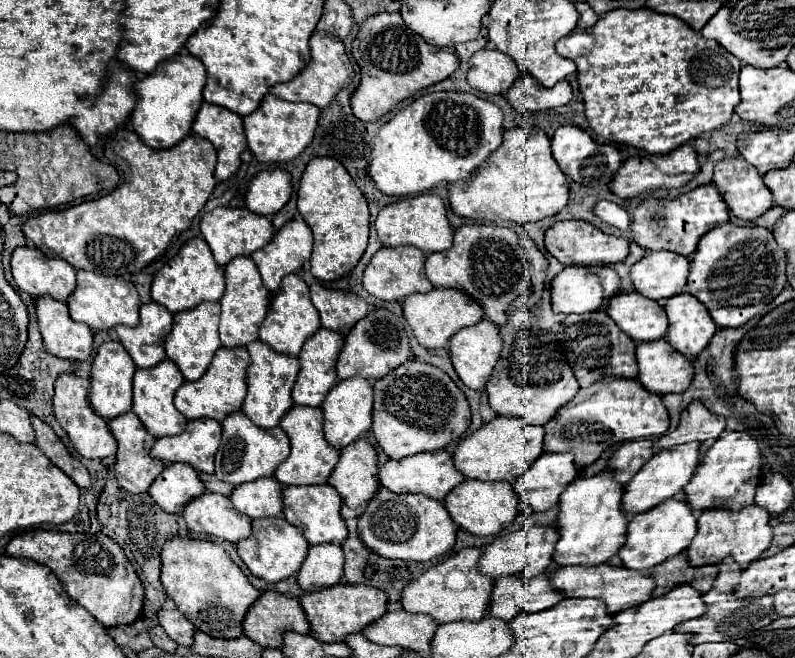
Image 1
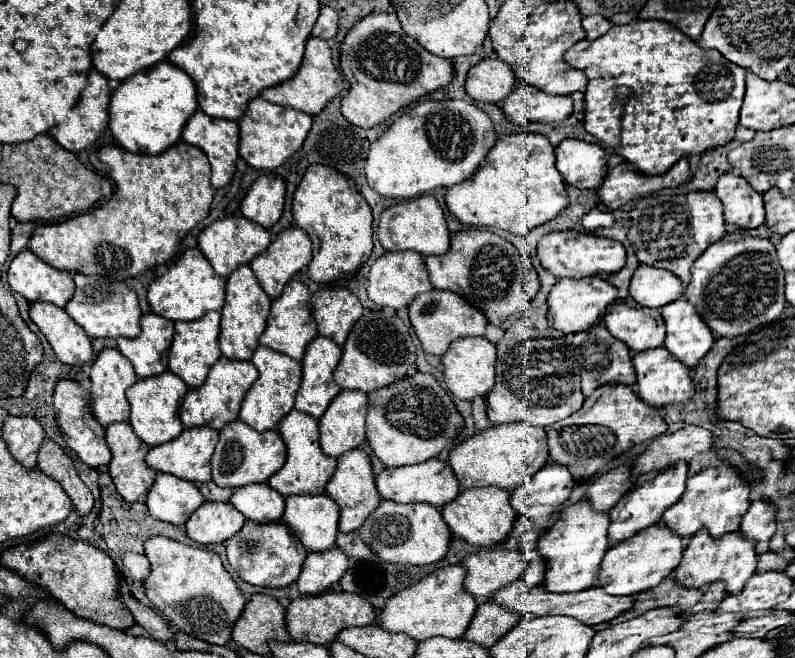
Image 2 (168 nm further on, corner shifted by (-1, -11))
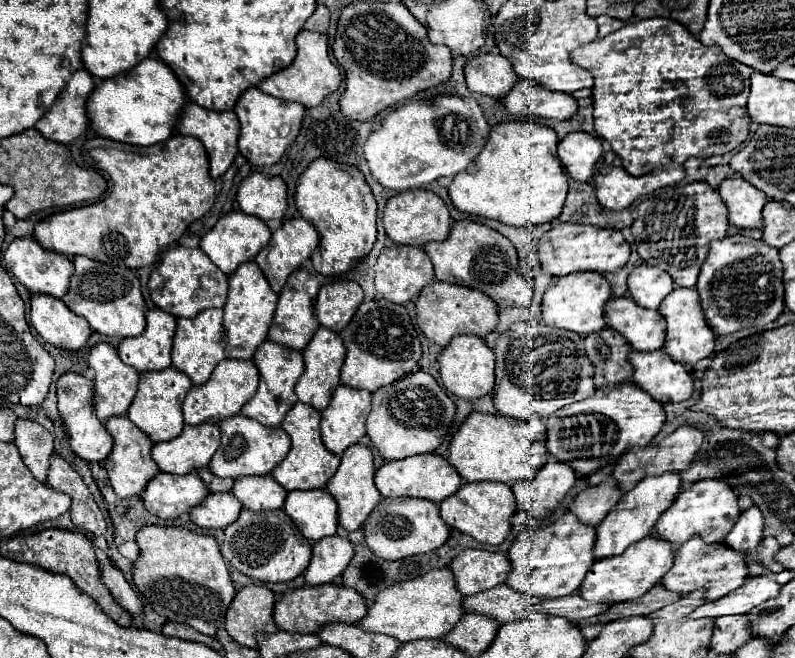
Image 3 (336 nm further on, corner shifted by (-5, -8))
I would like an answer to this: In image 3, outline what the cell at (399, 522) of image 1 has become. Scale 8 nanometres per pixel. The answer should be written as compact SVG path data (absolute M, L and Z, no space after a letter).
M381 499L367 517L363 531L369 549L385 561L429 553L441 547L449 537L449 527L441 519L437 503L431 503L427 499Z

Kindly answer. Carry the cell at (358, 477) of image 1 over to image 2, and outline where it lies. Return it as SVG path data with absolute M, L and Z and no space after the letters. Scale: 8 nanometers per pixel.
M349 450L337 460L337 470L333 478L327 484L327 494L339 504L341 518L339 518L339 530L341 532L353 532L363 526L367 516L379 506L381 496L375 486L375 474L371 468L371 460L363 450Z

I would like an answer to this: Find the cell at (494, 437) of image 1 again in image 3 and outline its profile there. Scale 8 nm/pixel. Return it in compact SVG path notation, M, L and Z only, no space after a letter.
M471 411L453 433L447 459L465 481L501 481L511 485L511 481L529 479L547 461L545 423L539 417L521 421Z

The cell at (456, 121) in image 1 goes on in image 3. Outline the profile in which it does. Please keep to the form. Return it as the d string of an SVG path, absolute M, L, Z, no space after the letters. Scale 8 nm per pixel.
M439 95L431 101L405 103L385 115L381 127L365 141L363 151L371 175L383 187L407 191L467 169L483 149L489 129L475 99Z

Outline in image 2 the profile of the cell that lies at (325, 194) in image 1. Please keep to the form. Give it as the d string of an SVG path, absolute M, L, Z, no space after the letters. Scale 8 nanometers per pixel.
M311 164L307 168L307 174L299 182L295 196L293 196L293 218L299 228L303 228L311 242L313 242L313 260L307 266L307 274L313 282L335 282L347 280L355 275L355 272L367 262L371 250L373 250L373 214L365 198L357 192L351 178L345 178L337 170L323 166L323 164Z

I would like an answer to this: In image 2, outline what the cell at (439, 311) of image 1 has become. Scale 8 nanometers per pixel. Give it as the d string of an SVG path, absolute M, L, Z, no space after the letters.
M431 290L427 294L417 296L409 304L409 320L419 342L423 344L423 350L437 356L443 356L453 340L465 336L483 336L487 328L487 320L477 308L473 308L455 292L447 292L447 290Z

